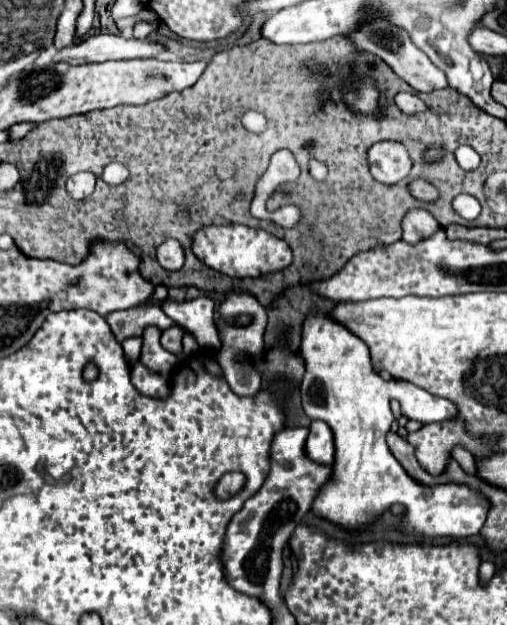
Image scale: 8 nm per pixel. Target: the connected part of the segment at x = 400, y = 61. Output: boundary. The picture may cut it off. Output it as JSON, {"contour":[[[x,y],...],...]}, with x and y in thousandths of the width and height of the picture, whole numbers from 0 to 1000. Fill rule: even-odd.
{"contour":[[[740,29],[732,38],[720,38],[704,51],[696,51],[688,61],[700,67],[700,74],[708,80],[744,86],[751,96],[759,96],[771,106],[771,112],[791,128],[799,128],[815,144],[822,144],[822,147],[854,147],[854,144],[886,141],[886,131],[882,131],[874,112],[866,112],[826,77],[815,74],[807,58],[803,58],[803,51],[795,51],[791,45],[779,45],[779,42]]]}

